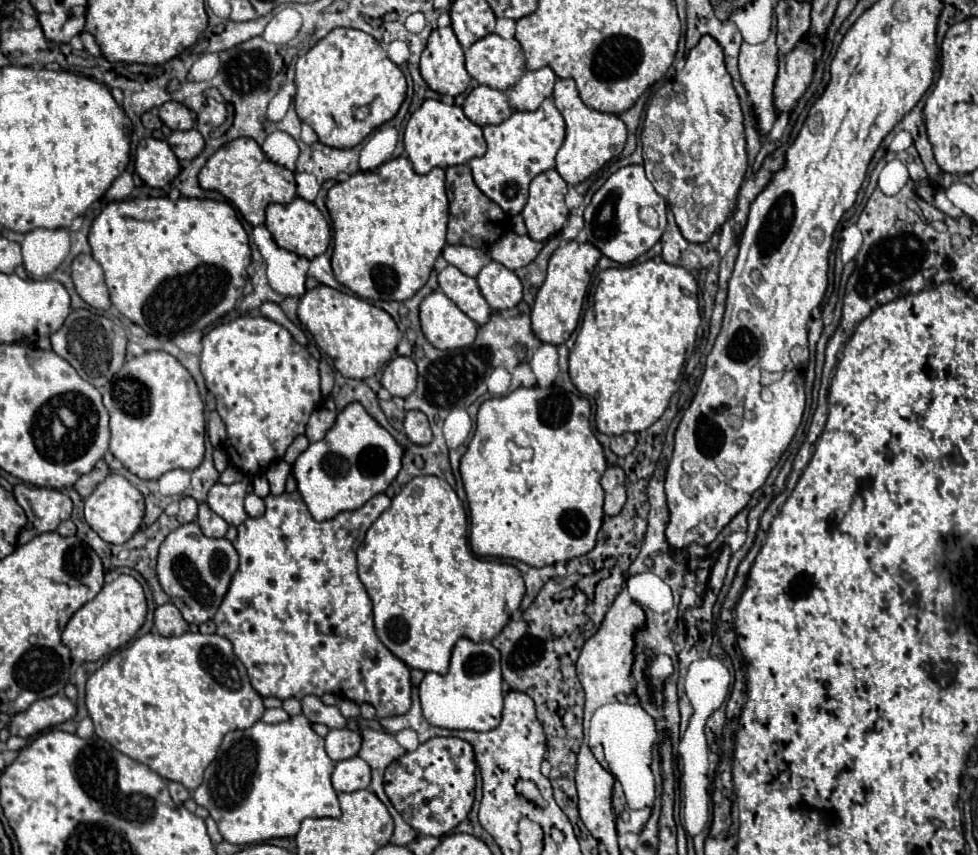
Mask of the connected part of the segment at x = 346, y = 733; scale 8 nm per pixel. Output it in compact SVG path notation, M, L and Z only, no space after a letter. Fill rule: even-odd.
M329 730L325 736L325 752L333 762L353 758L361 748L361 736L355 730Z

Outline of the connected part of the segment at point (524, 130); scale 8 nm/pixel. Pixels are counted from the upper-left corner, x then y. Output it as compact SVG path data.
M547 98L535 112L513 112L505 122L483 128L487 152L479 160L471 160L475 184L479 190L497 202L509 214L519 214L529 196L529 182L551 168L555 168L555 154L565 140L565 120Z

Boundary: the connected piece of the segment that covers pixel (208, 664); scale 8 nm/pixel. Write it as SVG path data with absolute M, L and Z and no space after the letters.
M149 632L133 640L89 676L85 704L95 724L95 734L101 740L107 740L119 752L145 764L161 778L183 784L191 792L201 784L203 772L213 762L223 736L231 730L251 728L265 710L263 698L249 684L245 666L233 654L231 642L223 636L201 632L169 638Z

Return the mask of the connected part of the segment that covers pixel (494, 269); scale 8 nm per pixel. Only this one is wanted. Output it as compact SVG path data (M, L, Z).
M489 262L477 276L477 284L479 284L479 290L483 294L483 298L487 300L487 304L493 308L493 310L507 310L507 308L513 308L519 304L521 296L523 296L523 286L521 286L521 280L517 278L517 274L513 270L507 270L503 264L499 262Z

